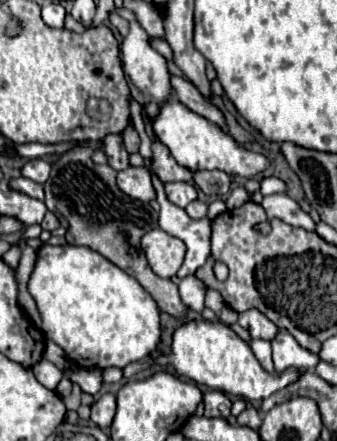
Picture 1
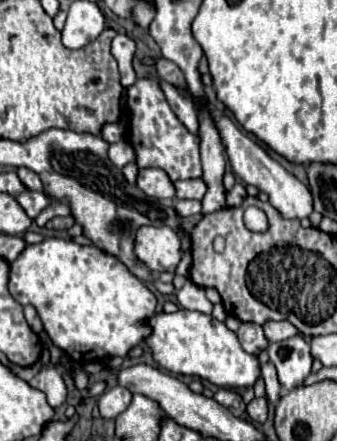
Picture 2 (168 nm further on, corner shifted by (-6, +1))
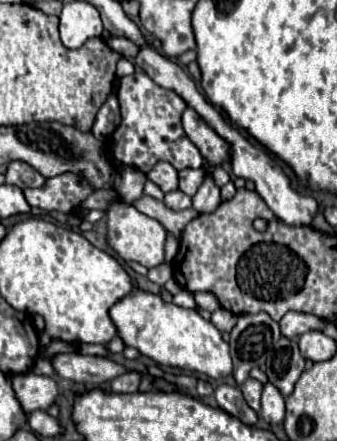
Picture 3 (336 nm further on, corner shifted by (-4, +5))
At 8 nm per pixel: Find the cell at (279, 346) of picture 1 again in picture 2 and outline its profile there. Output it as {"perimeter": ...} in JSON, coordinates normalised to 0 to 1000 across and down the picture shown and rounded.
{"perimeter":[[[872,760],[831,778],[801,778],[795,805],[819,828],[825,859],[843,882],[872,882],[926,841],[932,814],[920,800],[920,778],[896,760]]]}

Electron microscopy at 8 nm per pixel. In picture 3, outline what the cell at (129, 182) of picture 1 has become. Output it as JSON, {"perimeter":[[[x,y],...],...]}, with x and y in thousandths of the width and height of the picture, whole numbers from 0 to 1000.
{"perimeter":[[[493,365],[463,370],[457,383],[451,383],[433,401],[439,401],[445,410],[457,410],[487,438],[528,429],[528,388],[522,388],[504,370],[493,370]]]}

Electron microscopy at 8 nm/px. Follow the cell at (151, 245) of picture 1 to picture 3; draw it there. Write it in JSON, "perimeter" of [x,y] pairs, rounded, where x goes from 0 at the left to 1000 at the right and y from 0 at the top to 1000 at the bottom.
{"perimeter":[[[338,456],[315,483],[320,483],[315,546],[368,592],[409,592],[427,605],[463,605],[487,592],[493,519],[463,497],[415,483],[404,469],[380,465],[374,456]]]}

